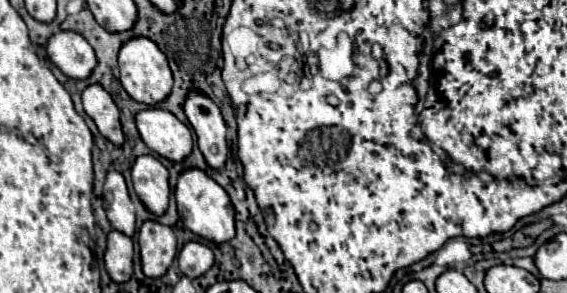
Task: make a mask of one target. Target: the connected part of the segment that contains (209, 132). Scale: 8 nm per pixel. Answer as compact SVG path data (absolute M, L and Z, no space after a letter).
M189 90L185 104L183 104L185 116L189 118L195 134L199 150L203 152L207 164L211 168L221 168L227 160L227 124L221 116L221 110L217 104L207 98L199 90Z

